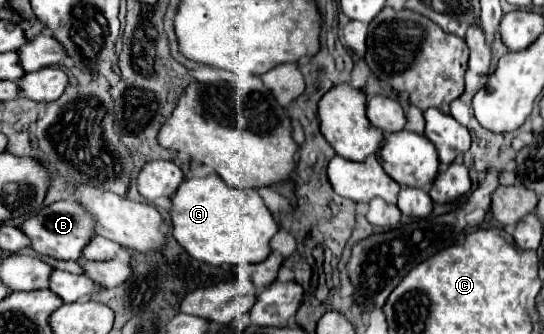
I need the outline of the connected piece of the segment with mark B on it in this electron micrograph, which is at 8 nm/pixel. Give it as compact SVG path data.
M72 200L54 202L42 208L40 212L24 220L20 230L26 232L26 236L30 238L30 246L40 256L50 256L56 260L76 260L82 254L82 248L88 244L90 236L94 236L90 216L86 216L86 212L82 212L82 208L78 208L78 204L74 204Z

